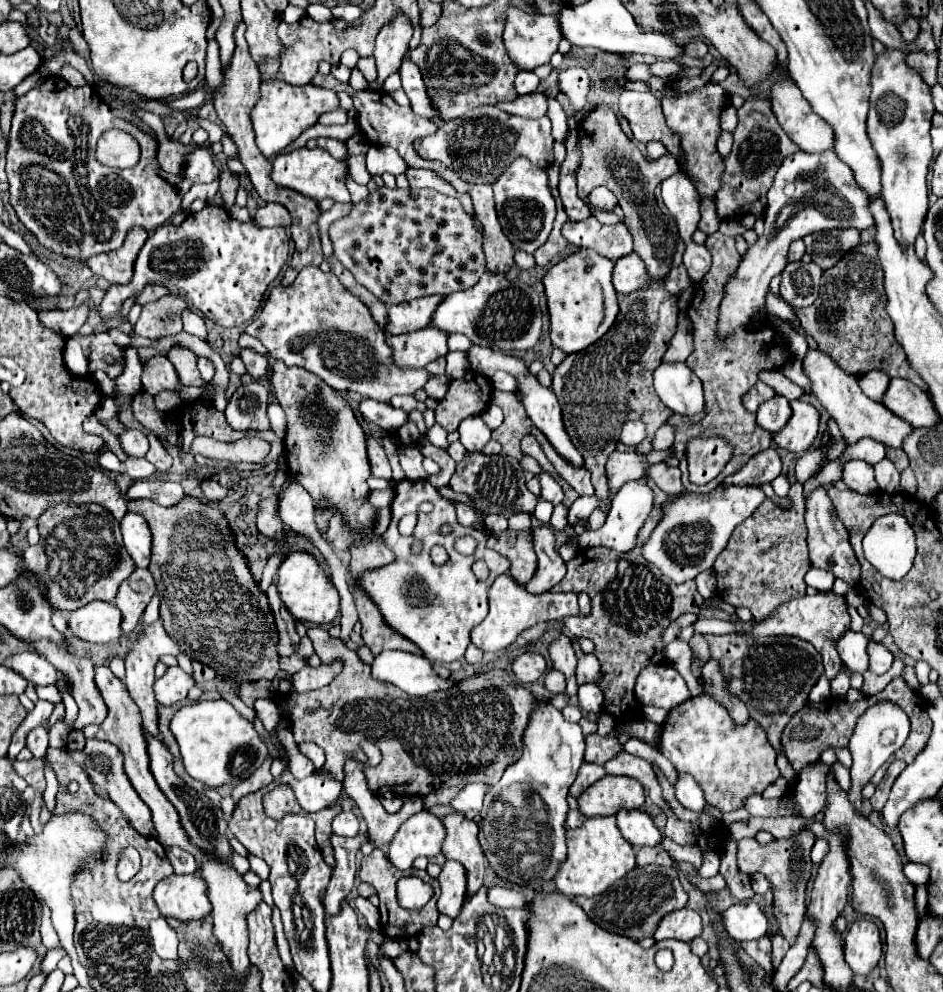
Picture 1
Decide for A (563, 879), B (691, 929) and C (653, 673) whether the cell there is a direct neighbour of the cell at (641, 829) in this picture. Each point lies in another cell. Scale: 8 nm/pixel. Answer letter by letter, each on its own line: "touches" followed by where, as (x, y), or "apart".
A: touches (621, 833)
B: apart
C: apart

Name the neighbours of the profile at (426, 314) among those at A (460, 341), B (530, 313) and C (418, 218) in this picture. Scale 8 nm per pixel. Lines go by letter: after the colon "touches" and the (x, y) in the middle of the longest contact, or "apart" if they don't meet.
A: apart
B: touches (435, 310)
C: touches (416, 298)

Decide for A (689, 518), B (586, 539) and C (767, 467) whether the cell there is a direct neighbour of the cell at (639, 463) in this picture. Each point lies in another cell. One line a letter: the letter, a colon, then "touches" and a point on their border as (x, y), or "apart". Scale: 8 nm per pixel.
A: apart
B: touches (624, 484)
C: apart

